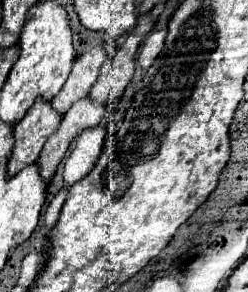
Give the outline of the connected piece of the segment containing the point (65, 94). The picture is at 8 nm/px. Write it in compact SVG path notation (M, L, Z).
M94 47L92 51L86 51L84 55L80 55L74 61L72 73L70 73L64 89L52 99L50 105L60 115L64 115L66 109L70 109L70 105L74 105L76 101L80 101L82 97L86 97L90 93L104 61L106 61L106 55L104 55L102 47Z

